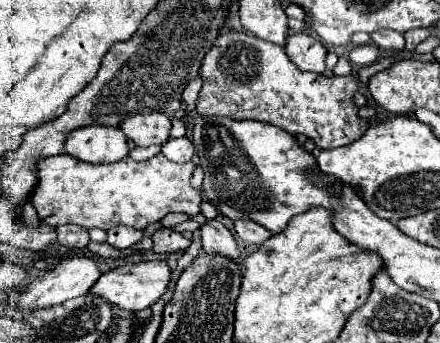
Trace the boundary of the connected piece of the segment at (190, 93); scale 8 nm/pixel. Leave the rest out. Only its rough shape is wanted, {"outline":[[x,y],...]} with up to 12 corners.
{"outline":[[200,76],[190,82],[184,90],[184,102],[194,110],[198,92],[200,92]]}

